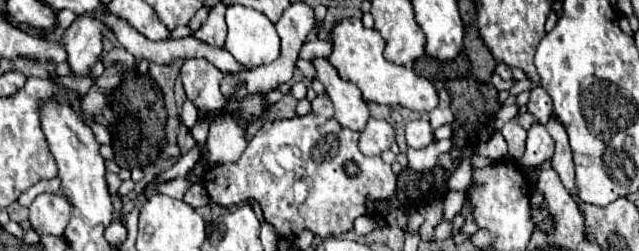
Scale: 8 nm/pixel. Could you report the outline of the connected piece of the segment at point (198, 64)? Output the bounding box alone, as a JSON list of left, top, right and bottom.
[181,58,227,144]

